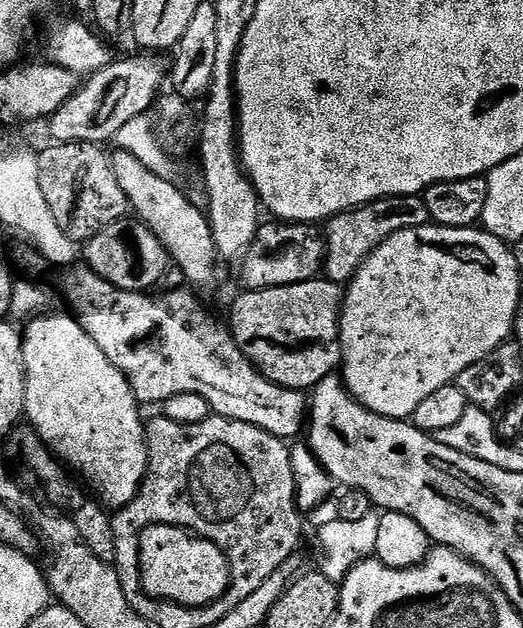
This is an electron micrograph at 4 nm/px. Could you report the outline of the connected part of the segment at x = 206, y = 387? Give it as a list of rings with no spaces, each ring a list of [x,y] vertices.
[[[74,266],[69,269],[70,272],[62,280],[62,292],[66,295],[66,300],[70,303],[69,311],[76,317],[78,324],[82,329],[90,335],[96,342],[96,346],[100,346],[100,350],[104,350],[104,354],[108,354],[108,358],[112,362],[112,366],[116,366],[116,370],[120,370],[126,375],[126,380],[130,383],[130,388],[134,391],[135,396],[143,405],[158,404],[161,405],[168,398],[172,398],[176,394],[200,394],[210,404],[211,413],[215,416],[222,416],[224,419],[234,419],[240,422],[251,423],[252,426],[259,427],[260,430],[267,431],[268,434],[278,436],[279,439],[290,442],[295,438],[293,436],[303,435],[304,429],[308,424],[308,396],[305,391],[295,390],[293,388],[281,388],[276,382],[269,380],[267,376],[263,376],[249,358],[242,353],[240,346],[234,340],[234,335],[230,332],[229,327],[225,323],[222,324],[202,305],[202,300],[197,291],[191,290],[189,287],[178,288],[175,292],[166,292],[163,296],[154,296],[158,294],[147,294],[145,292],[129,292],[128,290],[120,290],[116,286],[112,286],[112,282],[108,282],[104,278],[100,278],[88,266]]]

